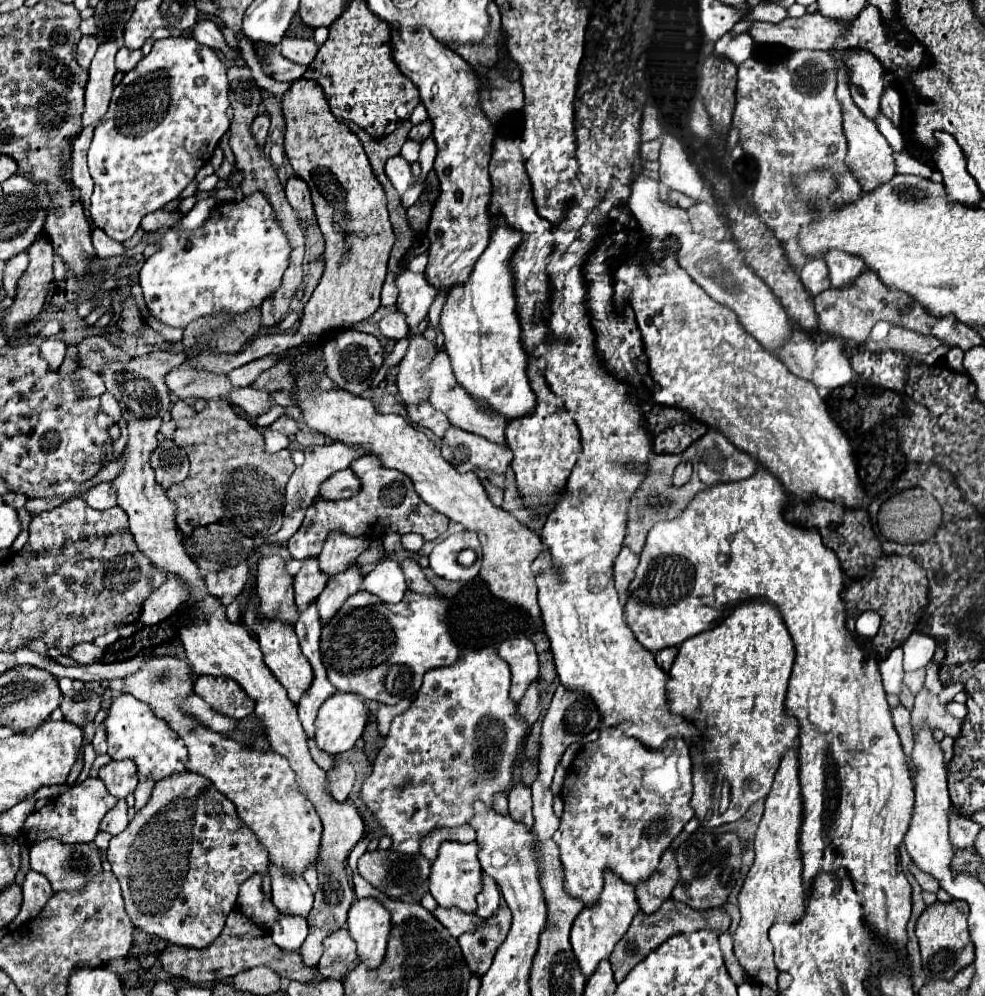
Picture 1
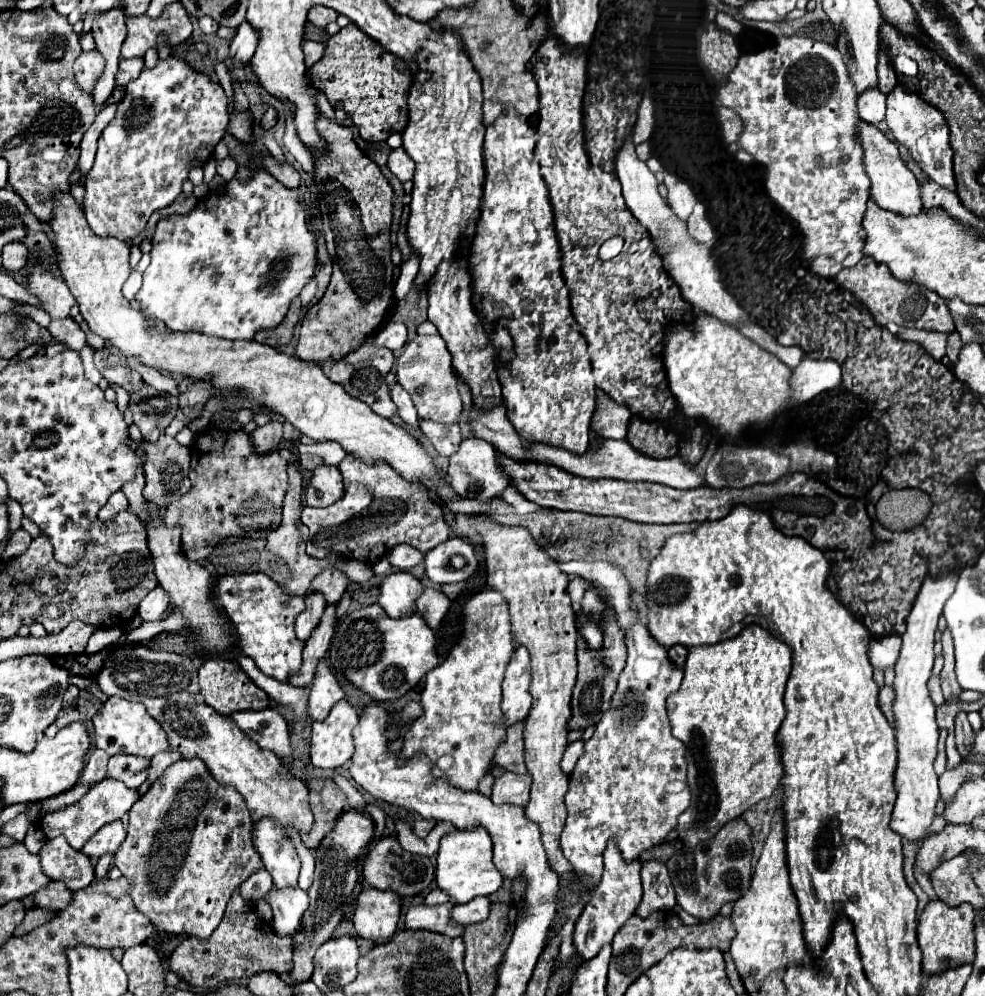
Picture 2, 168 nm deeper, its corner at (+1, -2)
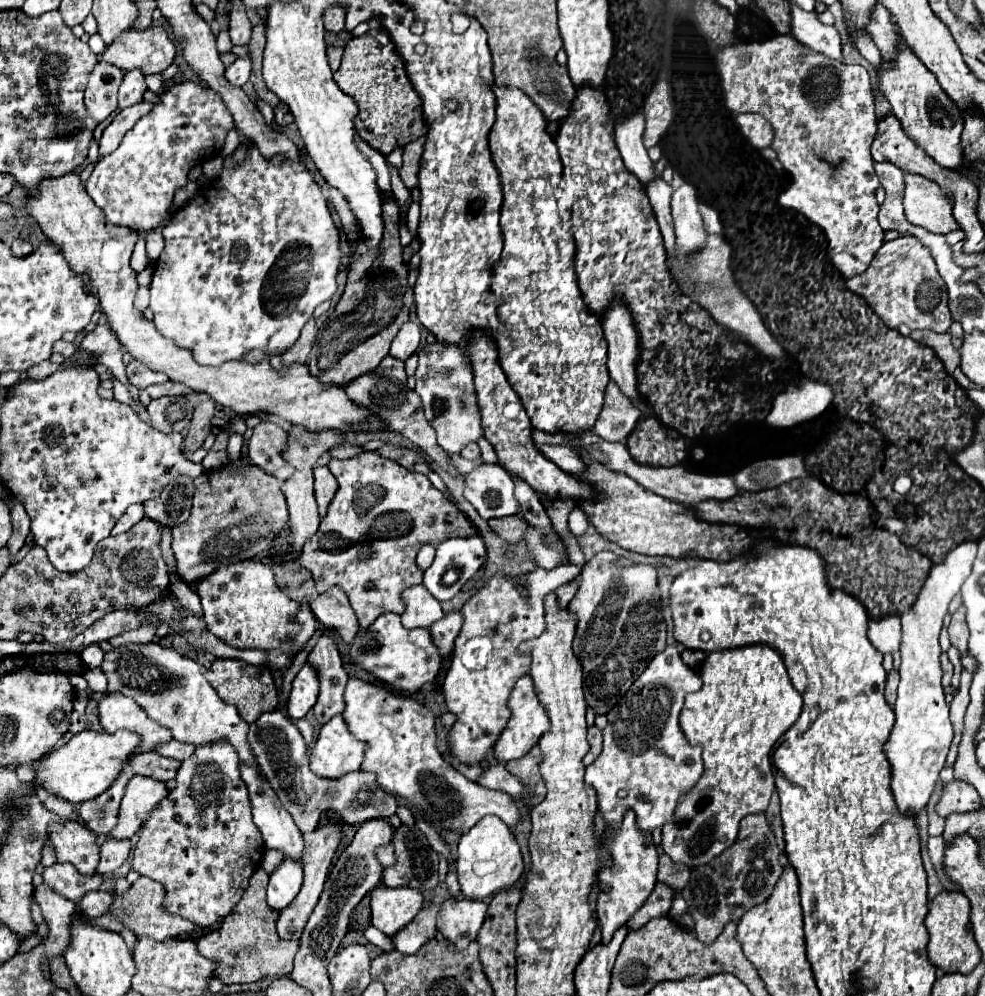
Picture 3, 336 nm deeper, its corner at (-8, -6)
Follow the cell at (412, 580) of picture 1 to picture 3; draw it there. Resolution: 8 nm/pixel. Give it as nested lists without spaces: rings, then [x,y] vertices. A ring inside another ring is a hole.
[[[449,611],[441,617],[441,621],[433,623],[429,627],[429,631],[433,635],[433,643],[439,647],[441,655],[447,655],[453,649],[453,641],[459,635],[461,625],[463,625],[461,611]]]

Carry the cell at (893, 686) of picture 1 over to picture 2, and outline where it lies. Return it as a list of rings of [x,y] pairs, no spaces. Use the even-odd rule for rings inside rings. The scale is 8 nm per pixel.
[[[886,635],[880,639],[872,639],[868,645],[870,663],[880,669],[894,667],[898,653],[900,653],[900,635]]]

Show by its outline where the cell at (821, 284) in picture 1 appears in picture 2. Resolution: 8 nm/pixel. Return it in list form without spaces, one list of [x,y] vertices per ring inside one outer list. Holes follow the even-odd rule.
[[[816,257],[812,261],[812,271],[822,277],[836,277],[840,269],[842,269],[842,265],[832,257]]]

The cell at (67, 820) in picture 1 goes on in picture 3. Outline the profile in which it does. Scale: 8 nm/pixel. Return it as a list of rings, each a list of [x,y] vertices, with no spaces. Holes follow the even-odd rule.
[[[135,775],[125,789],[125,795],[121,799],[121,809],[119,809],[119,821],[115,829],[111,829],[107,835],[99,835],[99,841],[105,841],[109,837],[113,839],[125,839],[133,837],[135,831],[143,825],[147,813],[167,795],[165,783],[149,779],[149,777],[139,777]]]

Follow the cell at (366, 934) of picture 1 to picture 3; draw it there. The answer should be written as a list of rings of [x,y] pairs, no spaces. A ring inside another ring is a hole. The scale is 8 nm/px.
[[[379,885],[371,891],[371,925],[393,937],[409,925],[423,905],[423,895],[417,889],[389,889]]]

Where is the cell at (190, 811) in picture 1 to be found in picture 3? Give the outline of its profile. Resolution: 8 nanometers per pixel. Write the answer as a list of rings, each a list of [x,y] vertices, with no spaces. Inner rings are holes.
[[[225,743],[199,745],[195,753],[181,763],[175,777],[177,785],[169,795],[159,801],[141,827],[141,839],[133,851],[131,869],[153,881],[159,881],[165,889],[165,911],[193,921],[197,927],[211,927],[221,923],[233,913],[241,901],[251,875],[261,867],[265,853],[261,833],[251,817],[251,801],[241,781],[237,751]]]

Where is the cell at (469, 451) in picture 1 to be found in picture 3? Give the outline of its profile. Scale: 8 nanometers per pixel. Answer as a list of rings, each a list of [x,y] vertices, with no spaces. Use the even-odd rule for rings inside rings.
[[[483,463],[475,467],[471,473],[465,475],[465,499],[479,511],[483,519],[493,519],[493,517],[507,517],[515,515],[519,511],[517,499],[513,495],[515,483],[511,475],[499,465],[499,463]]]

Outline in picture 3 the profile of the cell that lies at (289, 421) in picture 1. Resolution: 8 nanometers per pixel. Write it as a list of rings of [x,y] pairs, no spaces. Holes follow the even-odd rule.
[[[261,423],[253,429],[249,439],[249,459],[267,473],[285,465],[283,451],[287,447],[287,433],[275,423]]]

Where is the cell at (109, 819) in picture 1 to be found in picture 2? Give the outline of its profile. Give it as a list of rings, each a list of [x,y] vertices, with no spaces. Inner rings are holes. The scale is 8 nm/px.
[[[114,821],[112,825],[104,825],[104,829],[100,829],[84,847],[82,853],[98,859],[104,853],[114,855],[118,851],[118,847],[122,845],[122,841],[126,839],[126,829],[122,827],[122,821]]]

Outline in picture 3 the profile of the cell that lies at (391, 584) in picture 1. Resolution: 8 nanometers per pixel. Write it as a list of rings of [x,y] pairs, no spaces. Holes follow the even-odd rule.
[[[413,585],[405,589],[401,599],[405,601],[405,613],[401,613],[401,623],[405,629],[427,629],[443,617],[439,601],[423,585]]]

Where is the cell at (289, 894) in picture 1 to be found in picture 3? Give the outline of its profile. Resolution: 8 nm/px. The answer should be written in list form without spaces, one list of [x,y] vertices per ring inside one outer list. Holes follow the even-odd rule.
[[[241,765],[241,779],[245,781],[245,785],[247,785],[247,789],[249,789],[251,807],[253,807],[253,821],[255,821],[255,825],[259,827],[261,835],[263,835],[265,847],[267,847],[267,849],[277,849],[277,851],[281,851],[285,857],[289,857],[291,861],[303,863],[303,861],[301,861],[301,857],[303,857],[303,847],[305,847],[303,835],[301,835],[301,831],[297,829],[293,817],[283,809],[281,801],[277,799],[275,791],[271,789],[269,781],[261,779],[261,773],[259,773],[257,769],[247,767],[247,765]]]

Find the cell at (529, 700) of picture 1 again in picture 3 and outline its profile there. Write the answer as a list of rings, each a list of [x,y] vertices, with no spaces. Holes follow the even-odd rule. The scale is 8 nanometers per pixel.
[[[533,747],[525,757],[505,763],[505,769],[511,775],[519,777],[529,787],[529,791],[535,793],[535,799],[529,805],[539,803],[545,797],[545,791],[547,791],[545,781],[543,781],[541,773],[539,773],[539,761],[541,761],[541,751],[537,747]]]

